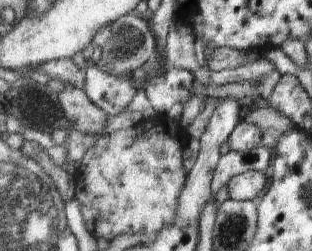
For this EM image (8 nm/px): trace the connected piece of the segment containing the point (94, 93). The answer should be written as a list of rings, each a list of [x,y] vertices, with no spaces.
[[[93,63],[87,67],[85,91],[92,102],[105,110],[111,118],[128,110],[128,106],[136,98],[139,86],[134,77],[108,74]]]

